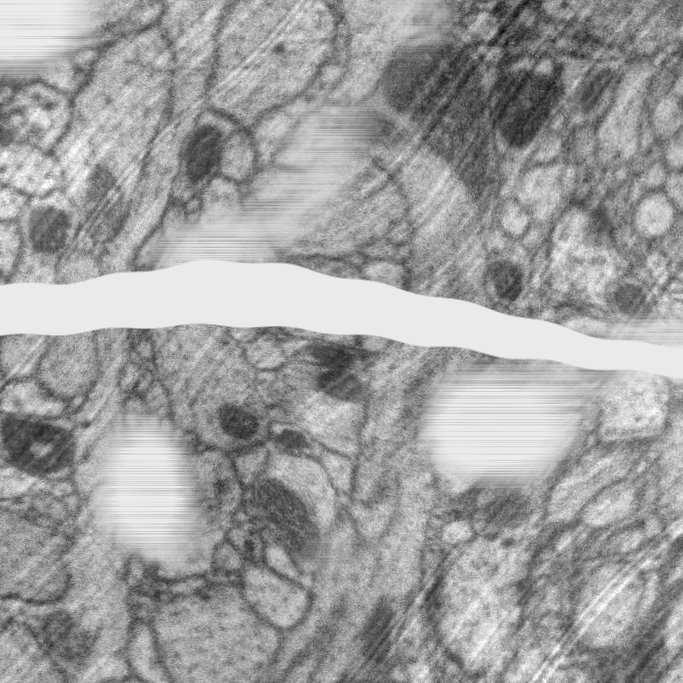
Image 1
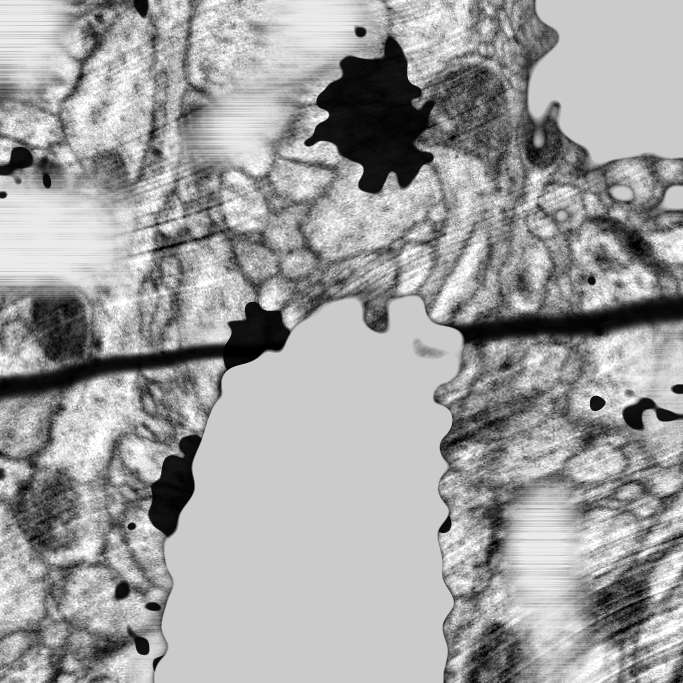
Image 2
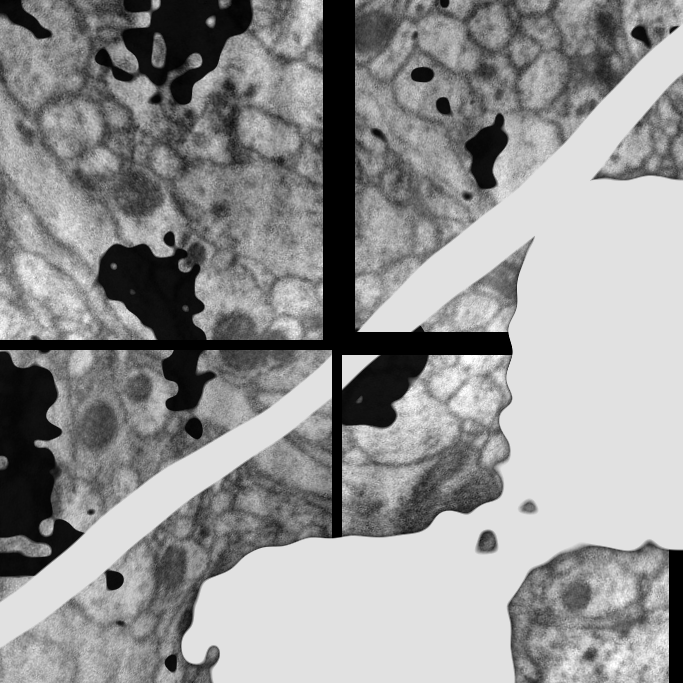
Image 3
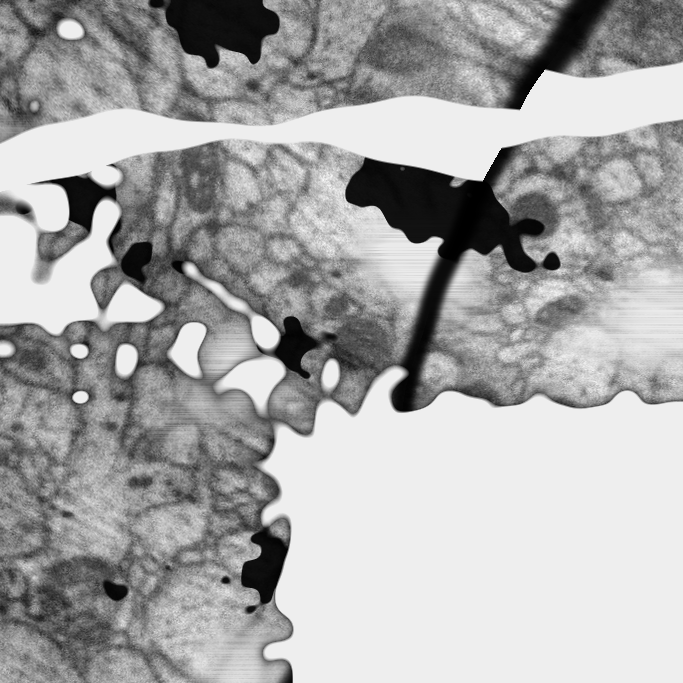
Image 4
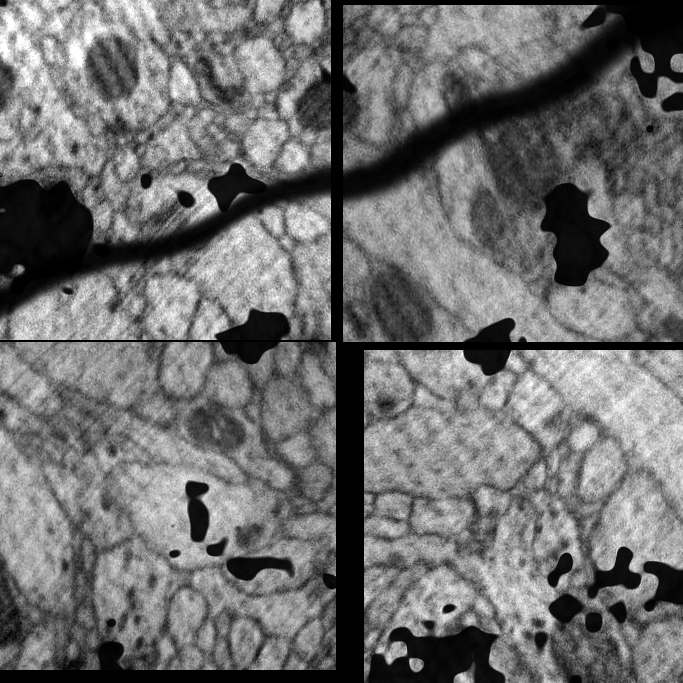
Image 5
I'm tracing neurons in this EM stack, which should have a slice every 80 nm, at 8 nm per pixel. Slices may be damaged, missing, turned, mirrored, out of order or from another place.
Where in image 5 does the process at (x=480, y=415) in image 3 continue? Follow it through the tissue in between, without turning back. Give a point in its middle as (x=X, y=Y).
(x=171, y=304)

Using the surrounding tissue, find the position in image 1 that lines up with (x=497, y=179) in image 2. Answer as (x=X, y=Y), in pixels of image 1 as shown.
(x=468, y=179)

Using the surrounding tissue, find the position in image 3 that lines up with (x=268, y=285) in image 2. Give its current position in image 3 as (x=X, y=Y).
(x=377, y=289)

